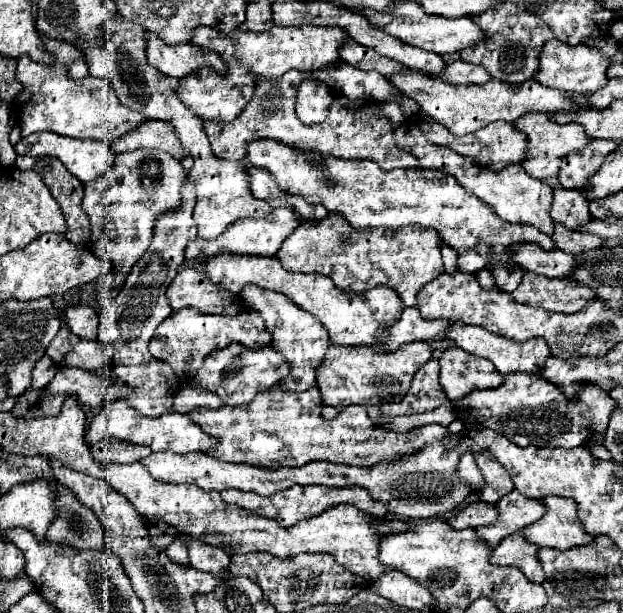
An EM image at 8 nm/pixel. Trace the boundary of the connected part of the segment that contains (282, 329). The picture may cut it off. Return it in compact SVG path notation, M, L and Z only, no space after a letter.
M246 286L244 294L240 294L244 302L252 308L260 310L260 316L268 322L268 330L272 330L272 346L282 352L284 362L290 364L290 374L278 380L278 386L286 392L306 392L316 384L316 368L324 362L328 350L328 334L324 326L308 312L302 312L294 302L284 298L282 294L260 290L258 286Z

